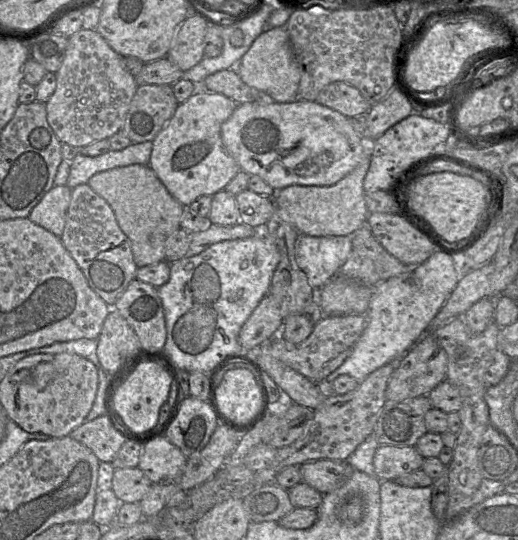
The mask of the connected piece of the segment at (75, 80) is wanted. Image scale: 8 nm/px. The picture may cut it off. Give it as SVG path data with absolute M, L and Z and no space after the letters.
M81 29L68 38L65 58L56 75L56 89L46 102L47 121L61 143L83 148L109 139L125 124L131 101L138 89L135 77L126 69L125 58L115 52L97 30Z

